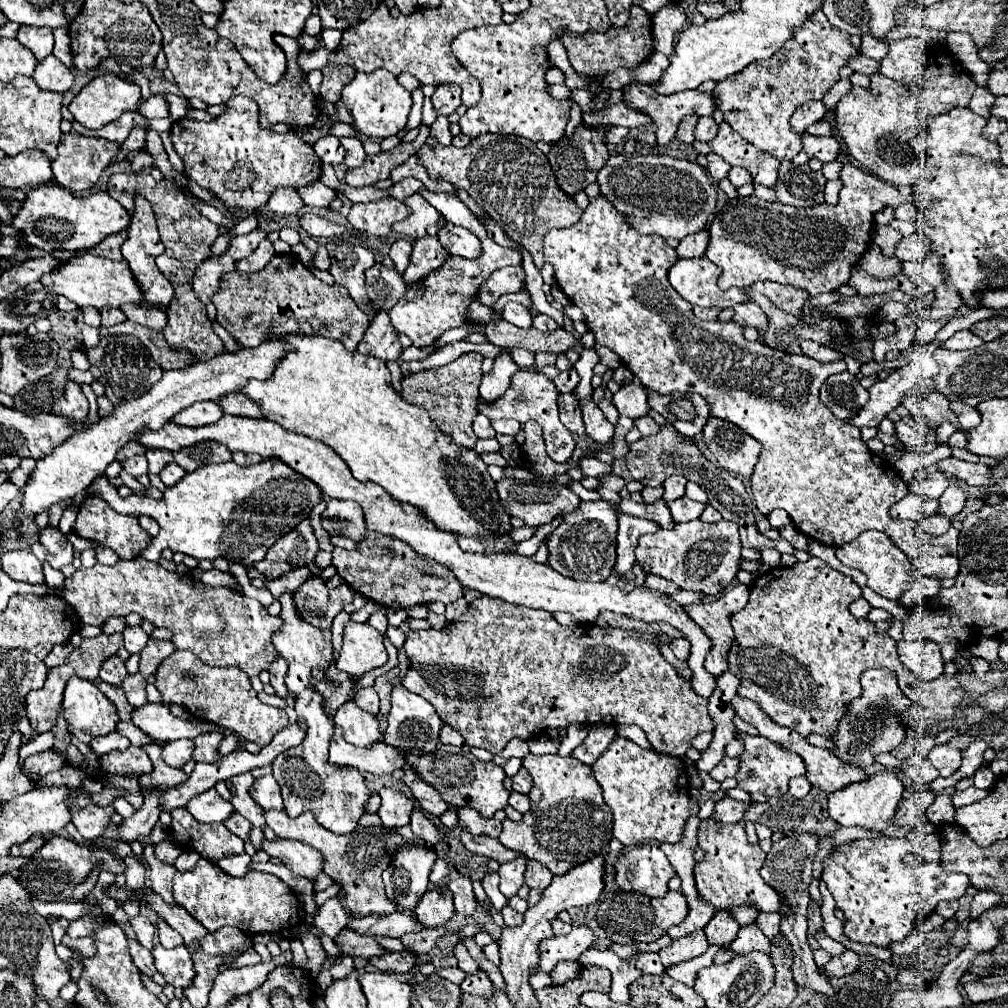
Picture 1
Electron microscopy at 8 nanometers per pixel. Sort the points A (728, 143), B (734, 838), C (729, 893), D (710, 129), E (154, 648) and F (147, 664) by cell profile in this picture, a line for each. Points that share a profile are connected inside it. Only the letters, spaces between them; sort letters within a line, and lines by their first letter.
A
B C
D
E F

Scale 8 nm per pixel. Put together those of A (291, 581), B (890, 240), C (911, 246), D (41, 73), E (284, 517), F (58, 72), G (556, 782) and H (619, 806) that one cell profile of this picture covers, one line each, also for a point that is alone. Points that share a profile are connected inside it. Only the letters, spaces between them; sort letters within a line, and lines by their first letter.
A
B
C
D F
E
G
H

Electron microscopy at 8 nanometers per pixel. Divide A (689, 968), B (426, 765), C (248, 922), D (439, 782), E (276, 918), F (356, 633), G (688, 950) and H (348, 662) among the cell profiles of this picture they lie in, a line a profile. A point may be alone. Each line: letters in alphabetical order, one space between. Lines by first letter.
A
B D
C E
F H
G

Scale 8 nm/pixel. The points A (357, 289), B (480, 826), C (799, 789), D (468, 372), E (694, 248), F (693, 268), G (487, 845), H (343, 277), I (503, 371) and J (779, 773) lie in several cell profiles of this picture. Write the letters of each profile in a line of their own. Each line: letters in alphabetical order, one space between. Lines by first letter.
A H
B
C
D
E
F
G
I
J

